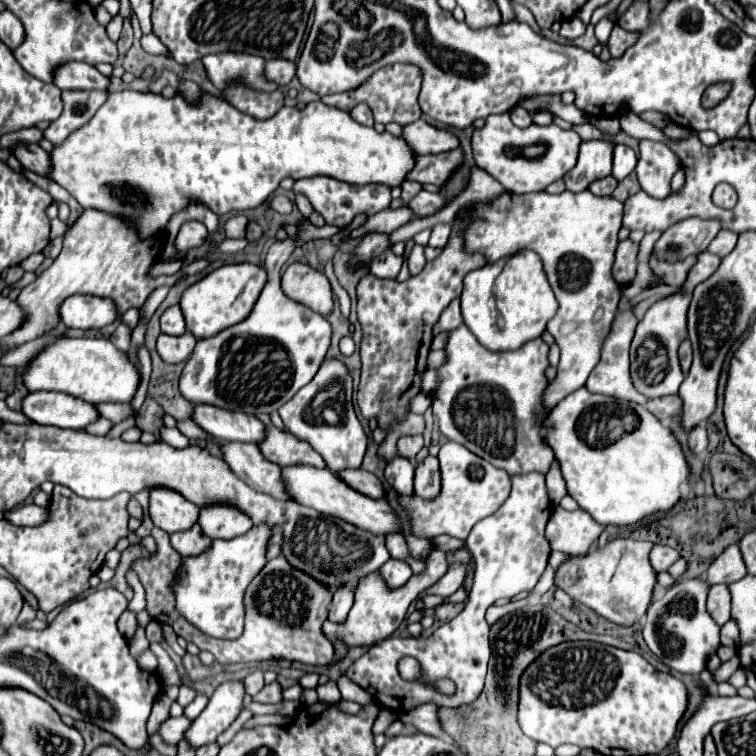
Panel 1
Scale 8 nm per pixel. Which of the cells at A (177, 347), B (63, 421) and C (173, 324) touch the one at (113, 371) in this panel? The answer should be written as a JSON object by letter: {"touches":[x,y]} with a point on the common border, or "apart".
{"A":"apart","B":{"touches":[63,393]},"C":"apart"}

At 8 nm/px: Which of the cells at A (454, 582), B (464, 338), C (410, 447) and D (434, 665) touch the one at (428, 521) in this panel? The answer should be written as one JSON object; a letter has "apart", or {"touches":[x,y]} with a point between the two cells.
{"A":"apart","B":{"touches":[479,456]},"C":"apart","D":{"touches":[494,511]}}

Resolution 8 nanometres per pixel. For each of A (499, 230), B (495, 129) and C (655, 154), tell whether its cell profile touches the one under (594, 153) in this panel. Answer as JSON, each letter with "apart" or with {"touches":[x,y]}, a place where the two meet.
{"A":{"touches":[576,192]},"B":{"touches":[576,160]},"C":"apart"}

